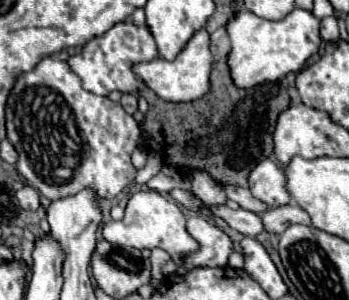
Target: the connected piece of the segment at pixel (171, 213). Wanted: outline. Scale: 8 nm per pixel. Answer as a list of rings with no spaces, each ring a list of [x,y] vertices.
[[[143,190],[143,192],[135,192],[125,208],[125,216],[123,220],[111,220],[107,224],[103,224],[101,230],[103,238],[111,244],[117,246],[131,246],[131,248],[163,248],[171,254],[171,258],[179,264],[179,256],[183,256],[183,252],[193,252],[195,250],[195,240],[191,240],[191,236],[187,236],[187,228],[185,228],[185,216],[179,210],[179,206],[165,198],[163,194],[155,192],[155,190]]]

